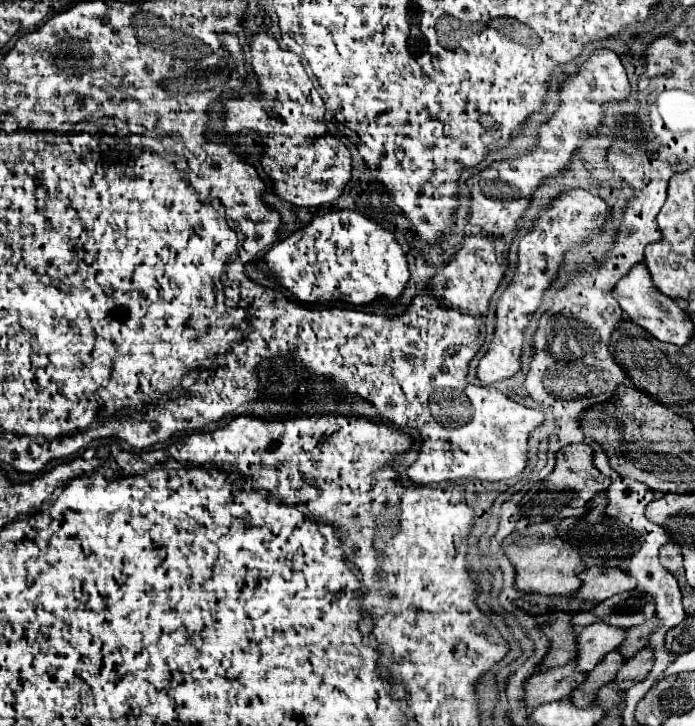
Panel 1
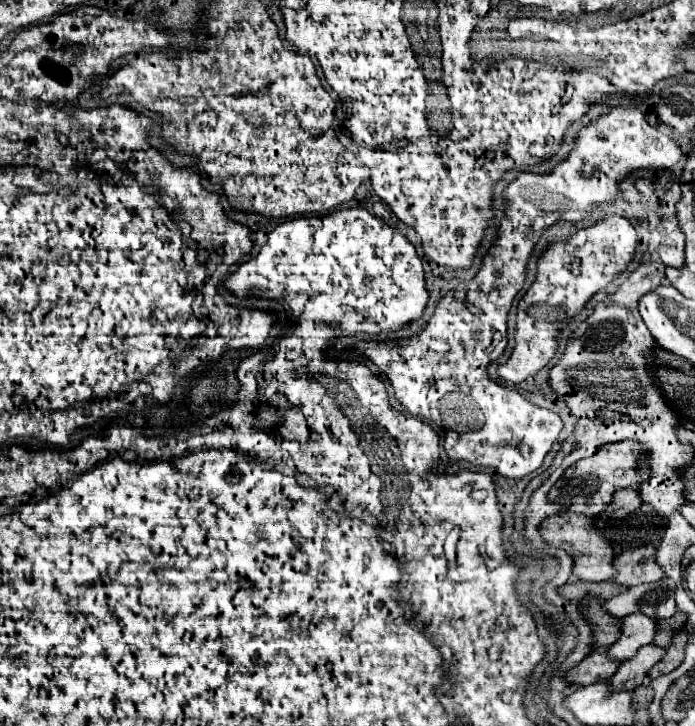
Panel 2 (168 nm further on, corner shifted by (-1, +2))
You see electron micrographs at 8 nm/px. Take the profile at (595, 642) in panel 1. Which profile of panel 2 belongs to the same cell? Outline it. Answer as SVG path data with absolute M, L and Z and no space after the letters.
M635 612L627 618L623 618L623 632L619 640L611 646L611 656L619 660L629 660L637 654L641 646L653 644L653 636L657 634L657 618L645 616L641 612Z

